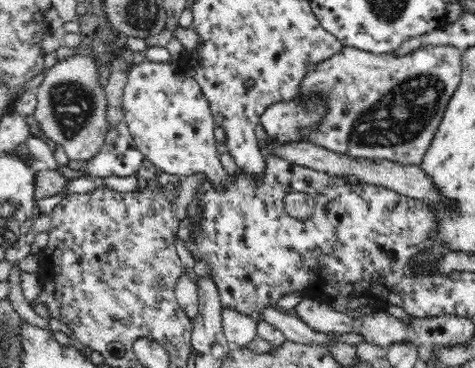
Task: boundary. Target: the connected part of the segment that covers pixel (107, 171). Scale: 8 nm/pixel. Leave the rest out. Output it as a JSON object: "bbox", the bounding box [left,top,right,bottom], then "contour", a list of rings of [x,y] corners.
{"bbox":[79,121,145,177],"contour":[[[124,121],[108,130],[99,152],[79,170],[86,177],[130,177],[137,174],[145,155],[138,149]]]}

